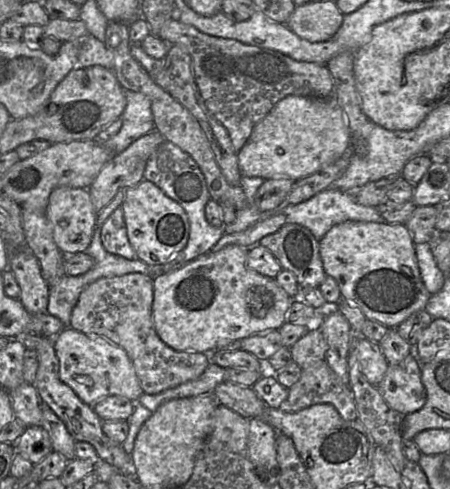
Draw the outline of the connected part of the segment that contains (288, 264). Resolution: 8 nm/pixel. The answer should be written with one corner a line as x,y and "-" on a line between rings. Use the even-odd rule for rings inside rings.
286,223
259,244
270,250
282,269
294,274
301,289
319,288
325,280
319,241
308,228

